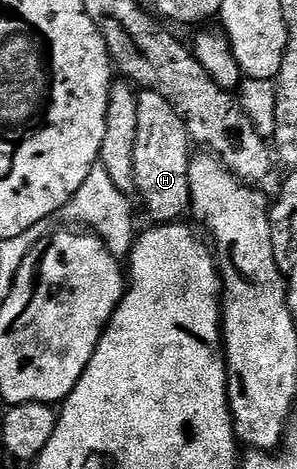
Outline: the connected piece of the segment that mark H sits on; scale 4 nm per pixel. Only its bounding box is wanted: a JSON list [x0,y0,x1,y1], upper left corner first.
[133,89,193,224]

